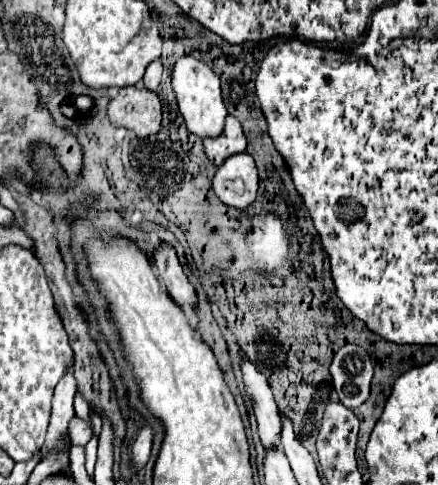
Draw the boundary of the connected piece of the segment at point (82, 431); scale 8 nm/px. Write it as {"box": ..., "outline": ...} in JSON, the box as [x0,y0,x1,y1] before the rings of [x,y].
{"box":[68,417,90,445],"outline":[[[74,417],[72,421],[70,421],[70,425],[68,425],[68,435],[70,435],[70,441],[72,441],[72,445],[86,445],[88,441],[90,441],[90,429],[88,429],[88,425],[82,421],[82,419],[78,419],[78,417]]]}

